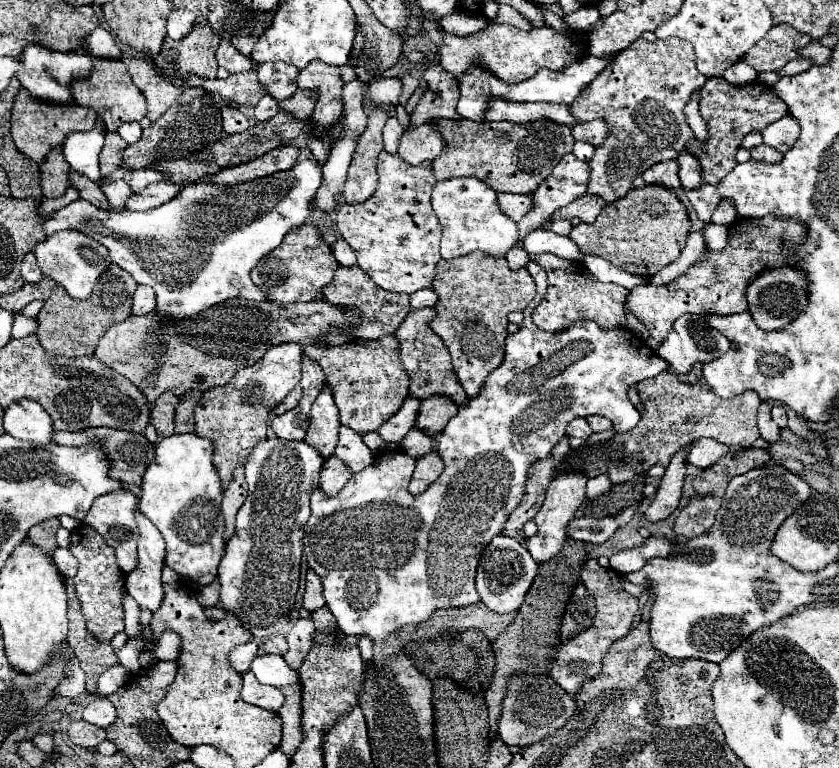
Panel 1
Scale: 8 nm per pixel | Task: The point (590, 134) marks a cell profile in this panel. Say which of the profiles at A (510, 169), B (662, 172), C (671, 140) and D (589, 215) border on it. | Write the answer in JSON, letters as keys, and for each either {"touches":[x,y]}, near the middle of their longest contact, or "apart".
{"A":{"touches":[572,134]},"B":"apart","C":{"touches":[607,126]},"D":"apart"}

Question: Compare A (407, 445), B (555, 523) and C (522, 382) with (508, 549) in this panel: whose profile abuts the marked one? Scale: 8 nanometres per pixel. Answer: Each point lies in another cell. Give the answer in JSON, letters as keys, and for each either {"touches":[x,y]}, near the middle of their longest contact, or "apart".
{"A":"apart","B":{"touches":[529,553]},"C":{"touches":[478,564]}}

